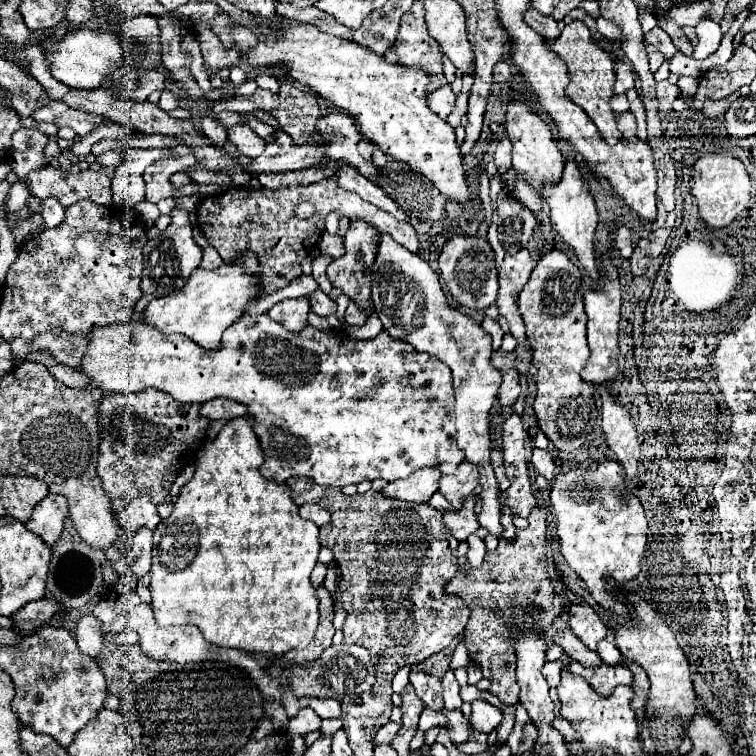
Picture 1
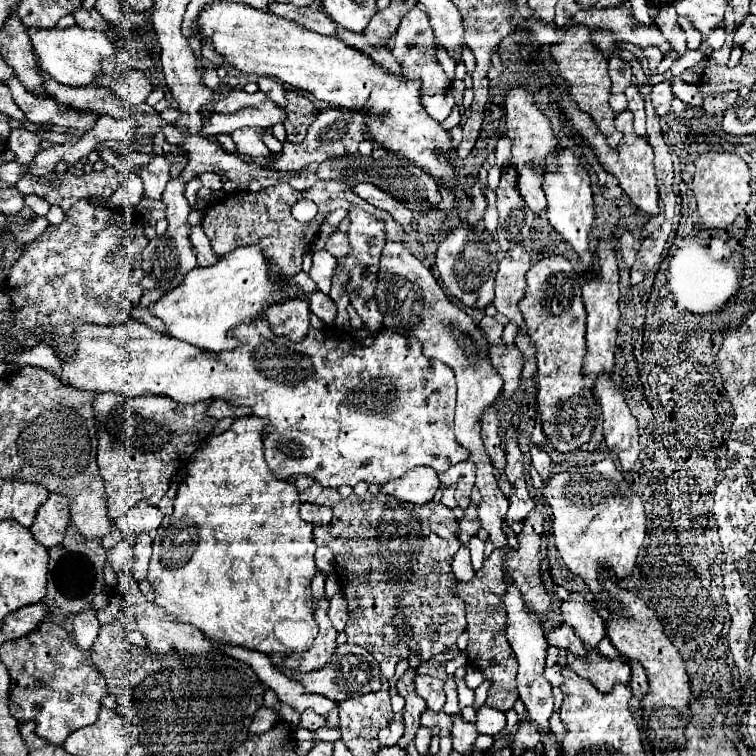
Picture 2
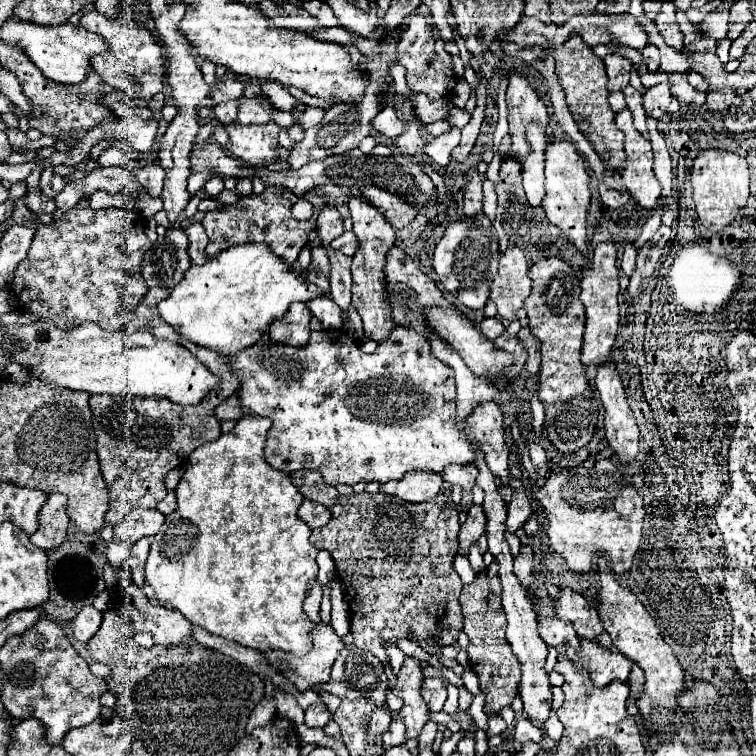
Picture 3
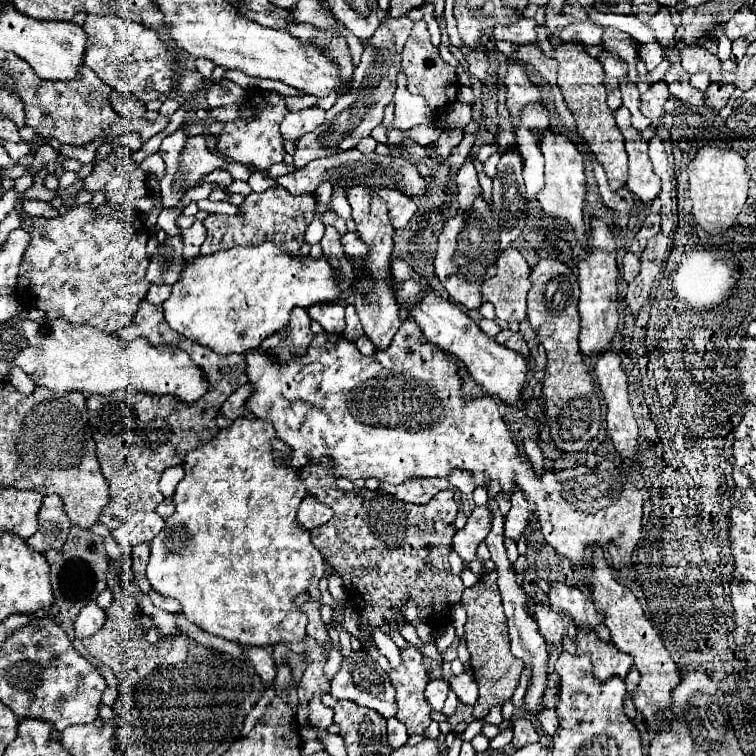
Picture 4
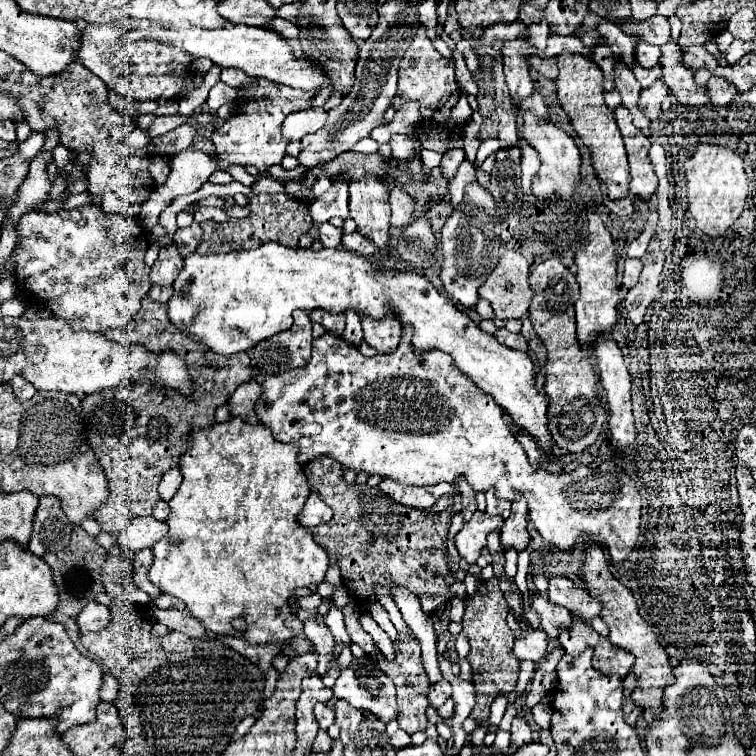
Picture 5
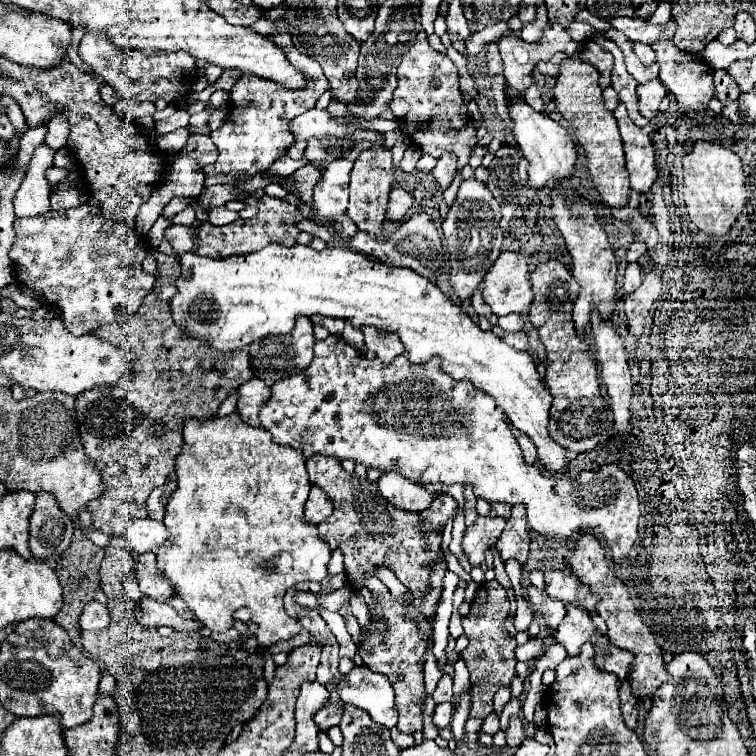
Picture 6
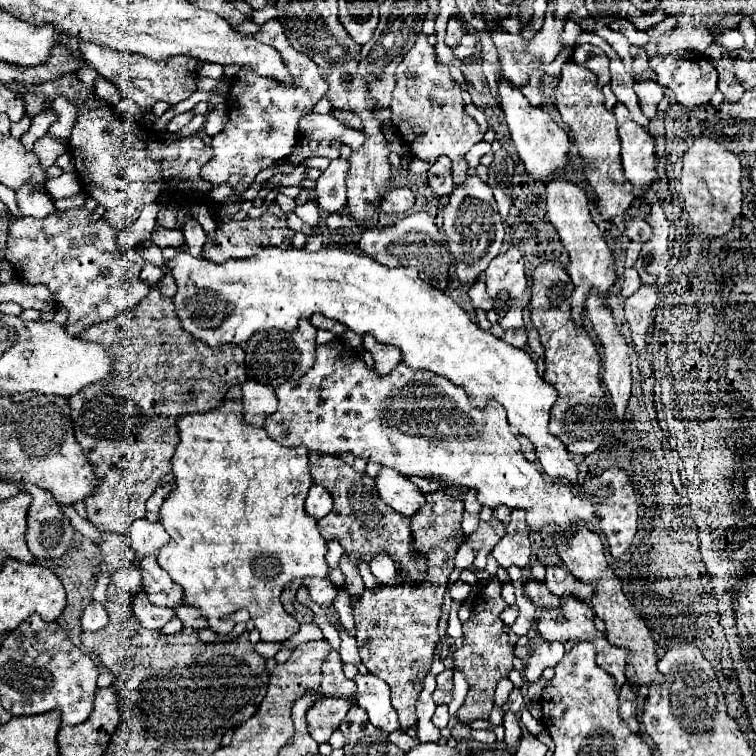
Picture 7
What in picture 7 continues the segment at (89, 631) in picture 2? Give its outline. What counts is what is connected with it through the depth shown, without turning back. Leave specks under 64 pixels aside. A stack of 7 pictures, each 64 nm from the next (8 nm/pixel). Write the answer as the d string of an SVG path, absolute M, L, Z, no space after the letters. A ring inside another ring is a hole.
M90 602L82 614L82 628L84 630L102 630L108 624L108 612L100 602Z

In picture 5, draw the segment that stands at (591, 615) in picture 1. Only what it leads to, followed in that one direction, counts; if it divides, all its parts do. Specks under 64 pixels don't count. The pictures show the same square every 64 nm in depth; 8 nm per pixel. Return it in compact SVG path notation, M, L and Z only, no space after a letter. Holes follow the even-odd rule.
M550 576L548 578L548 598L550 602L558 602L560 606L566 606L570 612L578 614L586 622L592 622L592 618L600 616L600 602L588 594L588 590L576 586L570 578L562 576Z

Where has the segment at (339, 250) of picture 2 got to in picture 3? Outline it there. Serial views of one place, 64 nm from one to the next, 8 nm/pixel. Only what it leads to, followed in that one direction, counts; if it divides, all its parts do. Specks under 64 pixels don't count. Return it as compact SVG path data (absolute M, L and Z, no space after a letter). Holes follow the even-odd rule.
M344 232L342 236L338 236L334 242L332 242L332 248L348 254L348 256L354 256L356 250L358 250L358 238L354 232Z

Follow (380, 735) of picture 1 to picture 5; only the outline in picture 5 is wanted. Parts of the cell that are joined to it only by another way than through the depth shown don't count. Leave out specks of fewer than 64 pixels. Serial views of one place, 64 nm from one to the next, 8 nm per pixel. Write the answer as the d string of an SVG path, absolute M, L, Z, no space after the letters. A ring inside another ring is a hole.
M390 722L390 724L388 724L388 736L390 736L390 744L392 744L396 750L412 744L412 738L410 738L404 730L400 730L400 726L398 726L396 722Z

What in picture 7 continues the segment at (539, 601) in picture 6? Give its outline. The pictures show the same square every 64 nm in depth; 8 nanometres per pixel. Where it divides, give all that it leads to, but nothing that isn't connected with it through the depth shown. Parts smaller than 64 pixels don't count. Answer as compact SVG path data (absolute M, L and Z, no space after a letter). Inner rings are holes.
M532 576L526 578L524 590L526 590L528 598L534 602L534 606L538 606L538 608L548 608L548 606L556 608L558 602L560 602L560 598L554 596L554 594L546 588L544 582L536 582Z

